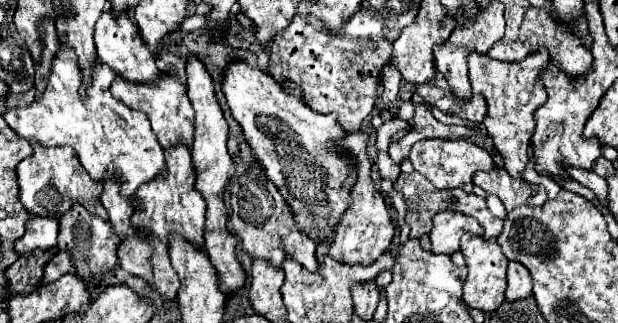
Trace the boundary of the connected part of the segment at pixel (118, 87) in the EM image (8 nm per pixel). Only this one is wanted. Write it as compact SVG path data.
M164 75L158 83L152 83L152 85L128 83L126 79L116 77L112 87L110 87L110 93L116 99L120 99L124 105L148 115L148 119L152 123L152 131L160 139L162 147L170 149L170 147L176 147L180 143L180 145L186 145L188 149L192 149L192 143L194 143L194 109L192 109L188 95L186 95L186 89L180 85L180 81L176 77Z

